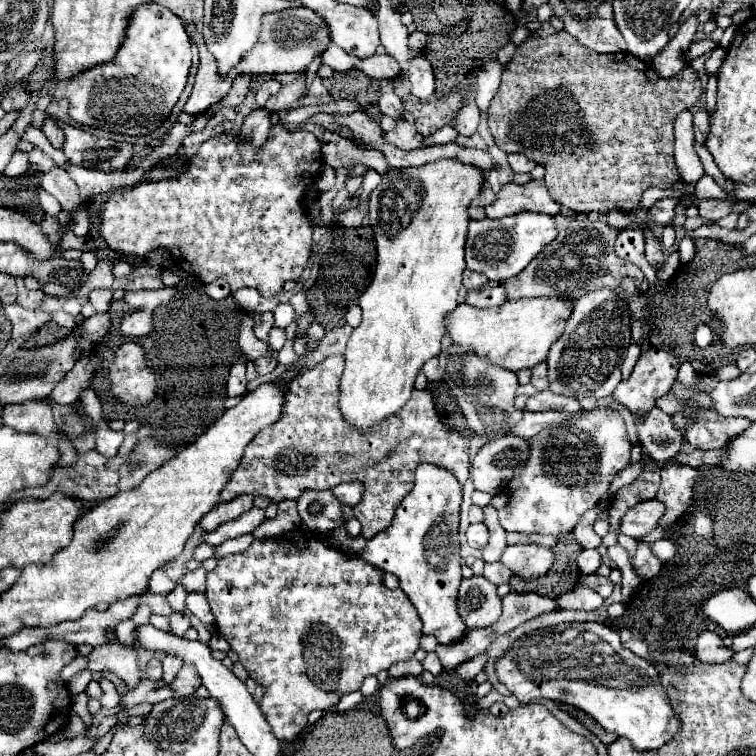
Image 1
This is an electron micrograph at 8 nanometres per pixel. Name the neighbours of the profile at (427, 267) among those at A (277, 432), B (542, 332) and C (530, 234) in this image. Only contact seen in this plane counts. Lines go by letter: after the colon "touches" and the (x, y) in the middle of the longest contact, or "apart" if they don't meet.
A: touches (340, 411)
B: touches (445, 314)
C: touches (465, 244)

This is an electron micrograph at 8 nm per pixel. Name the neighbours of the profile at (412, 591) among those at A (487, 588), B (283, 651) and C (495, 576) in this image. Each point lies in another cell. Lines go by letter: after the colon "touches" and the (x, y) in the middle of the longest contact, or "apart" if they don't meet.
A: touches (456, 606)
B: touches (414, 608)
C: apart

